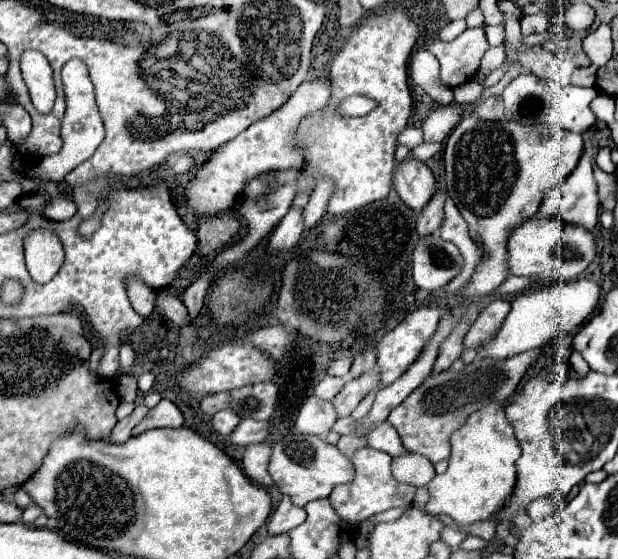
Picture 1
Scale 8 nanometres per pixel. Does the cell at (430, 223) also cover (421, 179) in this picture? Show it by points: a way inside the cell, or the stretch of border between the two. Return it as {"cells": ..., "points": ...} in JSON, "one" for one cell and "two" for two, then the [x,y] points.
{"cells":"two","points":[[415,218],[420,216],[427,202],[434,198],[439,188]]}

